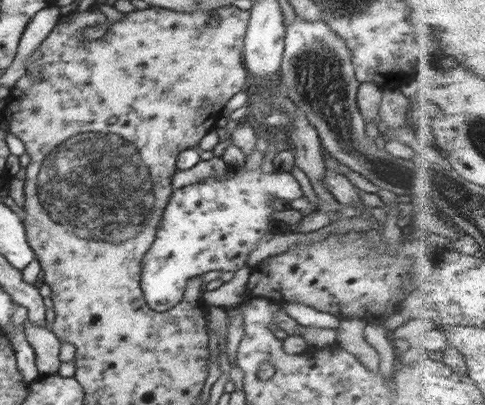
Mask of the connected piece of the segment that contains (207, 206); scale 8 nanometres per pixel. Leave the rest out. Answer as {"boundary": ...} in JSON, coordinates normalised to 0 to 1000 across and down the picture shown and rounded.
{"boundary":[[[505,412],[476,415],[474,430],[460,442],[427,440],[416,449],[361,467],[336,523],[330,560],[322,565],[320,598],[299,622],[291,647],[289,699],[301,751],[324,770],[344,770],[373,746],[392,686],[435,667],[489,672],[505,659],[509,630],[534,593],[546,578],[575,568],[559,541],[559,531],[573,519],[555,511],[565,486],[602,499],[627,486],[627,479],[600,427],[567,422],[563,430],[546,430],[536,415],[513,422]]]}

